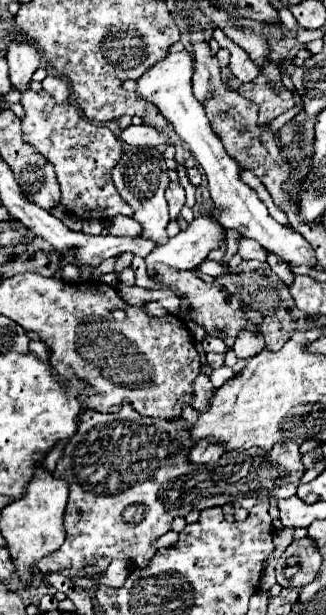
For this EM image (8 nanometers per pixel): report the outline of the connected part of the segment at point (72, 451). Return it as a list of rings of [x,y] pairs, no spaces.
[[[124,404],[122,410],[116,414],[84,410],[78,422],[78,430],[70,438],[68,446],[64,448],[64,456],[58,460],[56,466],[56,478],[66,480],[70,488],[68,506],[64,514],[66,542],[56,554],[42,560],[46,570],[54,566],[56,572],[76,576],[78,570],[86,566],[96,566],[96,574],[102,574],[108,564],[116,558],[132,560],[138,568],[146,568],[150,558],[156,554],[154,542],[162,534],[172,530],[172,522],[176,516],[184,518],[190,510],[204,510],[224,506],[230,502],[234,506],[250,510],[262,498],[262,492],[272,492],[282,482],[284,498],[290,498],[296,494],[300,478],[306,472],[302,464],[300,446],[296,442],[276,444],[270,452],[262,448],[238,450],[232,452],[232,460],[228,460],[230,454],[224,454],[220,458],[222,464],[192,464],[190,452],[186,452],[186,448],[190,448],[190,436],[186,436],[186,428],[176,428],[162,418],[144,418],[134,412],[130,404]]]

